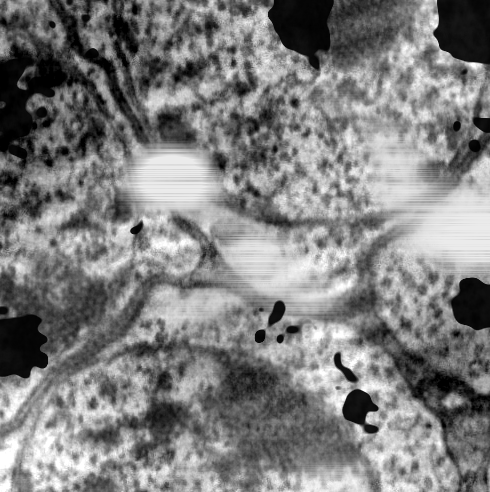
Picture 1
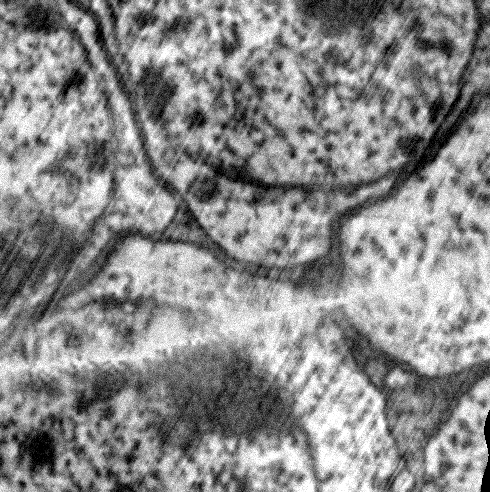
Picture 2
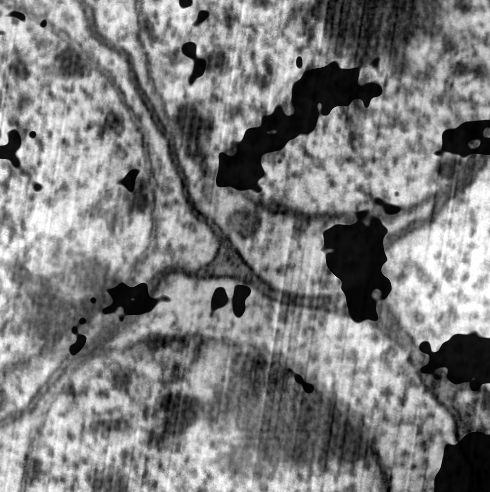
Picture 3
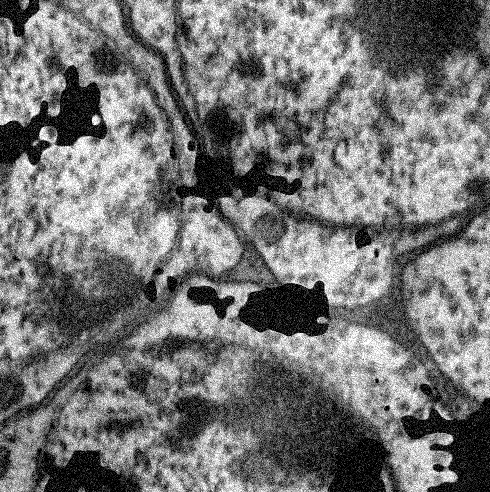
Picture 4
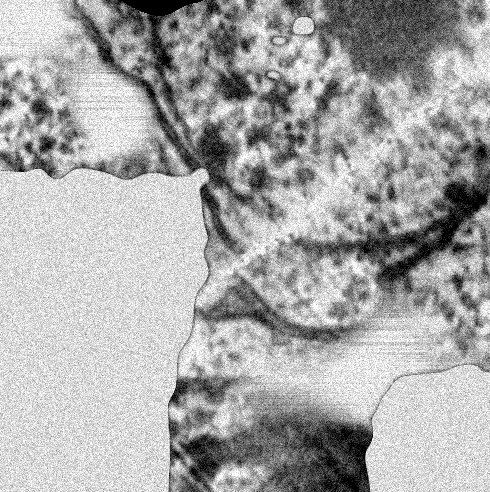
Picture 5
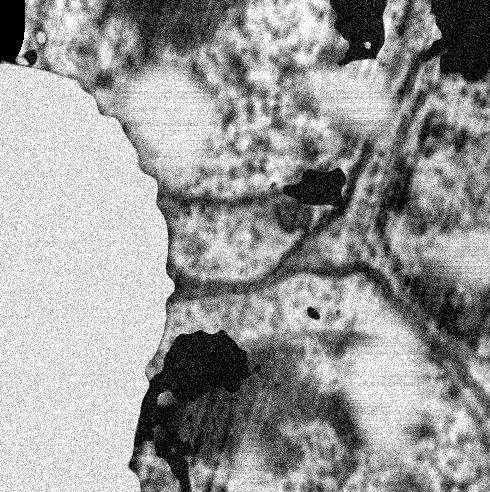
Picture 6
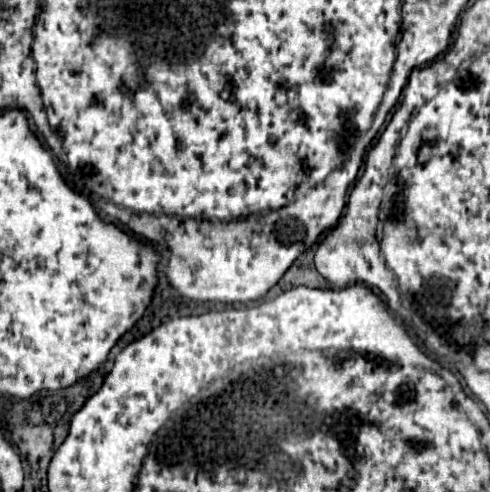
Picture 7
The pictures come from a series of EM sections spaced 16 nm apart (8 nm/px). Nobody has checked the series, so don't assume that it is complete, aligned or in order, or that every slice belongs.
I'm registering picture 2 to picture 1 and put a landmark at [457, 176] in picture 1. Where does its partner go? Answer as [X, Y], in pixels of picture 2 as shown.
[435, 150]

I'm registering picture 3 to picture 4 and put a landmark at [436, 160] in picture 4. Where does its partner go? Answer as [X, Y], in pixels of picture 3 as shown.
[407, 145]

